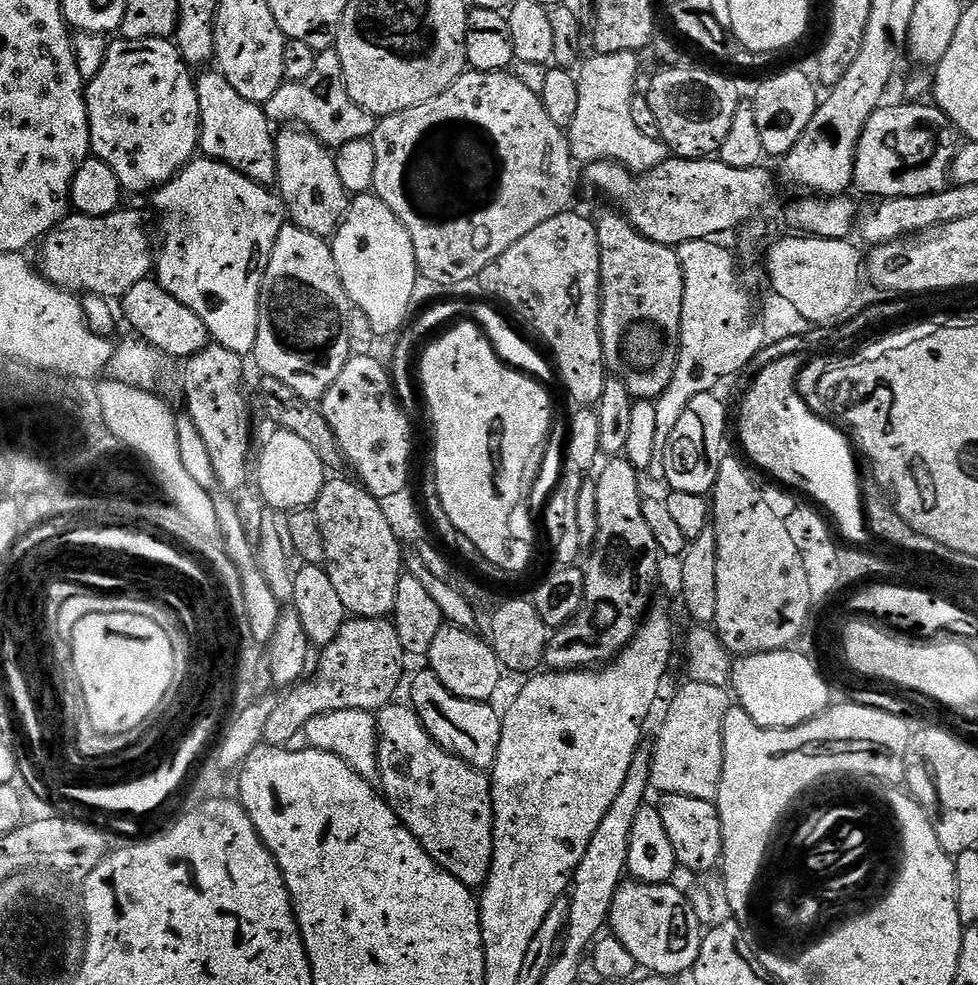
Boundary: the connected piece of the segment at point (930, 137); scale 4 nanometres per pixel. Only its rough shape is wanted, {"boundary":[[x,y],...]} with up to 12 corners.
{"boundary":[[935,103],[881,106],[852,178],[893,200],[942,192],[958,133]]}

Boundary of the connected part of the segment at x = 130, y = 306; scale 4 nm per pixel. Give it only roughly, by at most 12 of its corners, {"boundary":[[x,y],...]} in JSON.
{"boundary":[[155,279],[122,297],[139,339],[183,362],[210,337]]}

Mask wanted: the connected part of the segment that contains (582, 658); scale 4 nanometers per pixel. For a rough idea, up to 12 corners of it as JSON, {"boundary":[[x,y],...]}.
{"boundary":[[642,476],[595,477],[584,601],[551,633],[558,672],[615,660],[654,604],[662,553]]}

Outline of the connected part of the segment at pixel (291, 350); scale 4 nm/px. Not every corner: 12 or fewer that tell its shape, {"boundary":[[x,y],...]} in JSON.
{"boundary":[[278,230],[259,371],[323,401],[352,355],[331,243]]}

